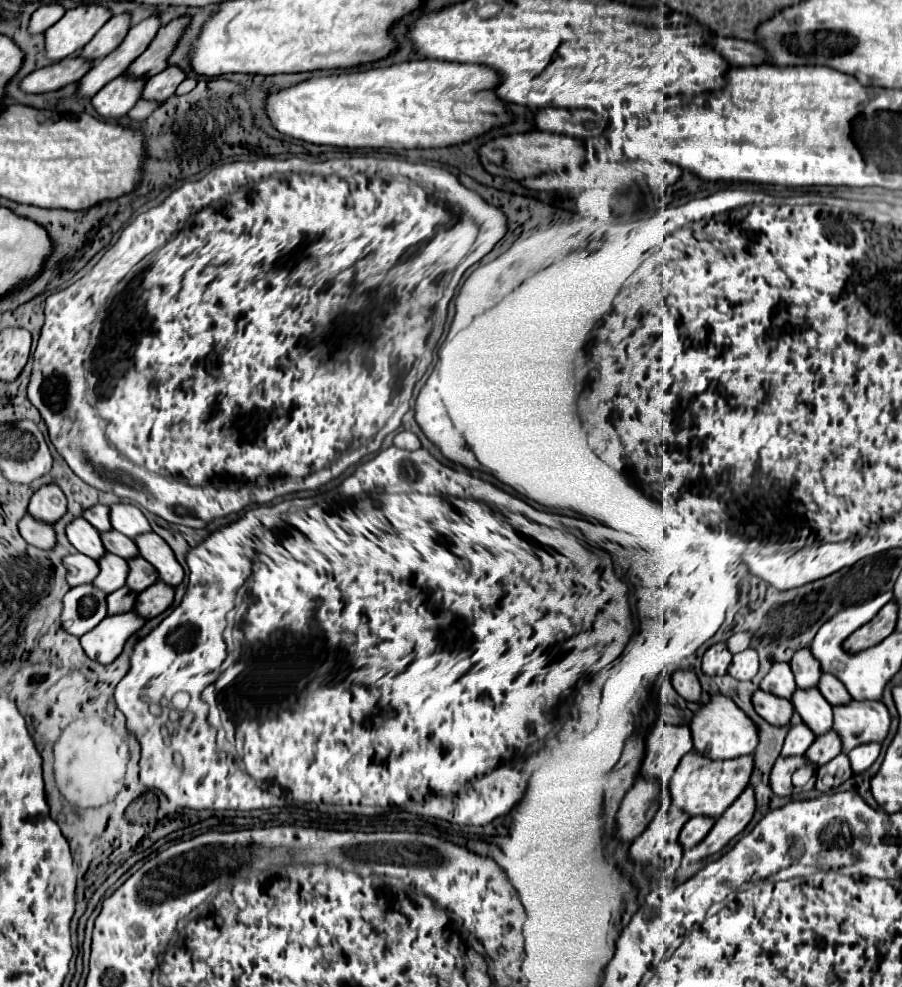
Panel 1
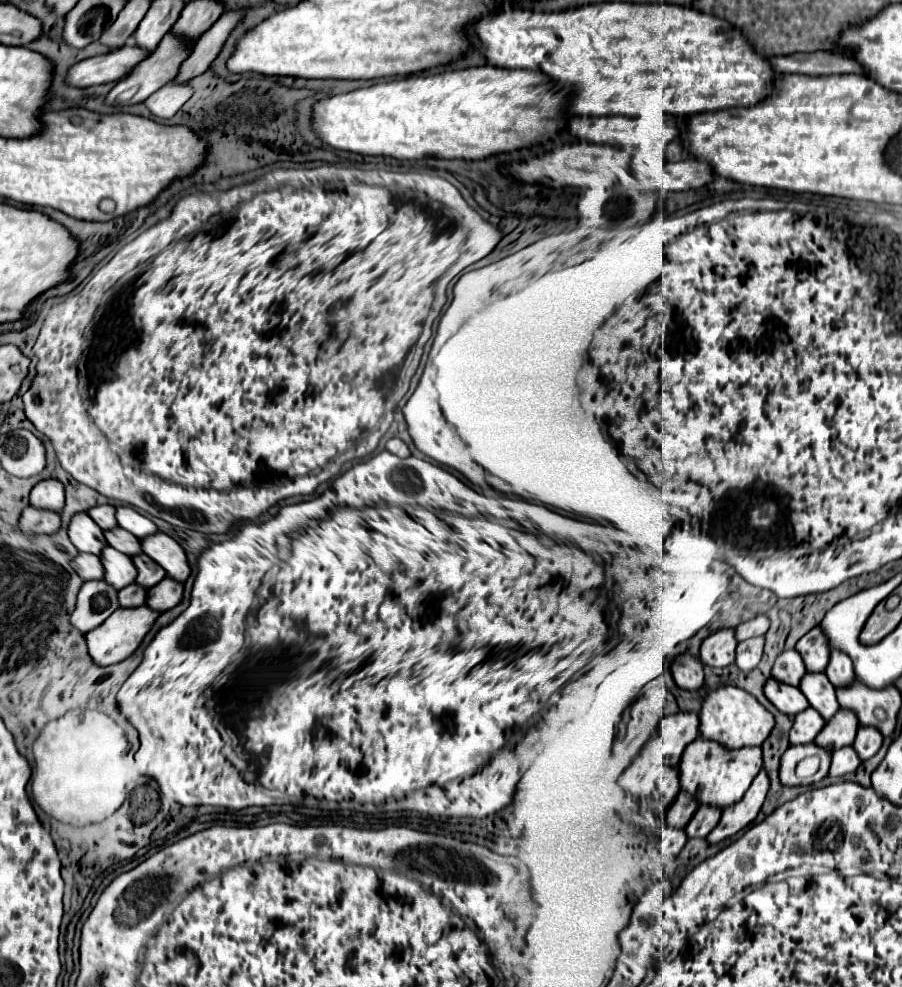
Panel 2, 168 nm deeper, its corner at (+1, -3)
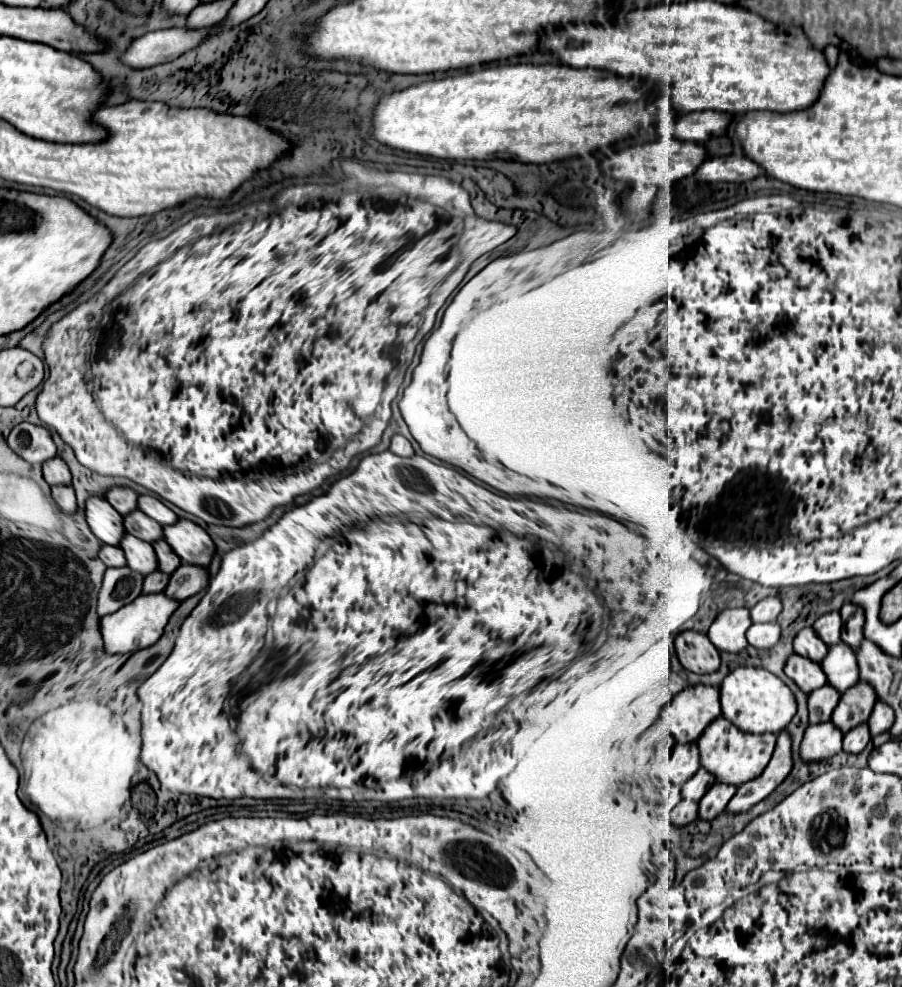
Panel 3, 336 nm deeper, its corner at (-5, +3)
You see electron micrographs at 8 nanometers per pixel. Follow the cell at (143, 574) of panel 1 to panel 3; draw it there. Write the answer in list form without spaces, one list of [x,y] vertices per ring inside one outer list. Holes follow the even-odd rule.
[[[164,539],[156,541],[154,549],[156,549],[156,555],[158,555],[158,569],[160,571],[166,571],[170,575],[180,567],[180,563],[182,563],[180,557],[172,551],[172,547]]]

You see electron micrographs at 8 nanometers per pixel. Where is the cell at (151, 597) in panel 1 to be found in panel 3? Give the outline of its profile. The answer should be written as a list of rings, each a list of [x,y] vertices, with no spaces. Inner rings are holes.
[[[182,563],[170,577],[170,583],[166,587],[166,595],[176,599],[176,601],[184,601],[192,595],[196,595],[198,591],[208,587],[208,569],[200,567],[200,565],[190,565],[190,563]]]

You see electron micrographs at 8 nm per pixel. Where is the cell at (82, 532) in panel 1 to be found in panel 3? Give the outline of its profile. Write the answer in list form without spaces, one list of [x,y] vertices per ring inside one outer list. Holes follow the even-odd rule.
[[[104,495],[86,499],[86,521],[96,537],[106,545],[118,545],[126,535],[124,517],[106,501]]]

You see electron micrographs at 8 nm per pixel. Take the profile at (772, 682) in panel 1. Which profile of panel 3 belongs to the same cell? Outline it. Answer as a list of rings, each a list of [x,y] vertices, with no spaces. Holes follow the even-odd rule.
[[[806,627],[794,639],[794,651],[802,653],[802,657],[814,657],[814,661],[822,661],[828,653],[828,645],[820,639],[814,627]]]

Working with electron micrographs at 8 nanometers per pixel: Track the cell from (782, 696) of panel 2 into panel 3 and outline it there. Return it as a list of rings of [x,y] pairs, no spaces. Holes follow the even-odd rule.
[[[798,653],[790,655],[784,671],[786,671],[786,675],[790,679],[796,681],[796,685],[804,693],[812,693],[814,689],[826,685],[826,673],[822,671],[822,665],[812,661],[812,659],[808,659],[808,657],[802,657]]]

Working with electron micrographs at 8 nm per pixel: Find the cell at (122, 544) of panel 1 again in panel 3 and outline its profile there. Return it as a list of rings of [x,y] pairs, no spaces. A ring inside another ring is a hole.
[[[136,509],[124,517],[124,527],[126,527],[126,533],[132,533],[150,543],[162,539],[162,525],[158,525],[158,521],[154,521],[140,509]]]

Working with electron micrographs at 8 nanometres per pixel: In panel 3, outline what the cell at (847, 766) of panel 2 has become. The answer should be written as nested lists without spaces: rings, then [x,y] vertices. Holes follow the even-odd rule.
[[[860,723],[844,735],[844,751],[846,753],[860,753],[868,745],[868,741],[870,741],[868,723]]]

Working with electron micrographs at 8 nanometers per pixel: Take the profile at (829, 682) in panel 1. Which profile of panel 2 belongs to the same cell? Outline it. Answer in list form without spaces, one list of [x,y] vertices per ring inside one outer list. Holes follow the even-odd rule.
[[[832,651],[830,663],[824,673],[834,687],[850,687],[854,679],[852,661],[848,659],[848,655],[840,655],[840,651]]]

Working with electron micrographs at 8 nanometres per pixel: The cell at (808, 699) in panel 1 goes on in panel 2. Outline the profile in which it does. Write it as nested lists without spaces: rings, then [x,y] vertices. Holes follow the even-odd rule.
[[[806,673],[804,679],[800,681],[800,691],[808,699],[810,707],[816,709],[824,721],[830,721],[834,713],[840,709],[836,703],[834,687],[832,683],[828,683],[824,673],[818,673],[818,675]]]

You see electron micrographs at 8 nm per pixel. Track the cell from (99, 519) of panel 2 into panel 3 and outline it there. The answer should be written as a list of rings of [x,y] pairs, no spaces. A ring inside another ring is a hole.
[[[112,487],[106,493],[106,497],[122,515],[132,513],[138,505],[138,493],[134,489],[128,489],[128,487]]]

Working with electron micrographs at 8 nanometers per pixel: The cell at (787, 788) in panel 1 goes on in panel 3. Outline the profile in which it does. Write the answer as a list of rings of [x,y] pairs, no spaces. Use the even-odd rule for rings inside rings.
[[[832,721],[810,725],[800,745],[802,759],[804,761],[822,761],[822,759],[832,757],[834,753],[840,753],[842,751],[840,737],[844,735]]]

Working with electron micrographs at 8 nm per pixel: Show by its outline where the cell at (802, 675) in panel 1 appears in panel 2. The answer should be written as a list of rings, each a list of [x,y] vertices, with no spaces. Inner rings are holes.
[[[820,627],[808,631],[808,635],[804,635],[796,643],[796,651],[800,653],[808,673],[820,673],[828,665],[830,651],[828,651],[828,643],[824,643],[824,633],[820,631]]]

